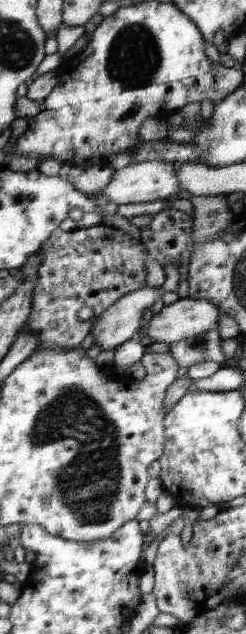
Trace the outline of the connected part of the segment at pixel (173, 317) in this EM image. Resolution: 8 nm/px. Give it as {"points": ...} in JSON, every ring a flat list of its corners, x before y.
{"points":[[179,298,165,305,159,314,147,321,145,334,155,342,172,343,199,336,212,328,218,329,221,312,217,305,205,299]]}

